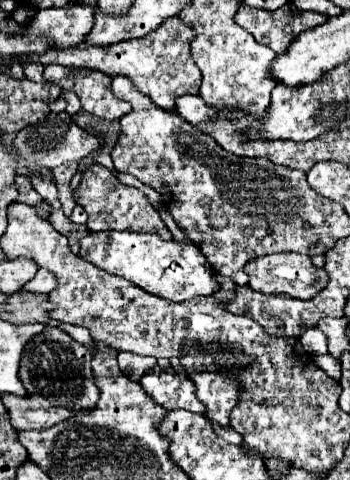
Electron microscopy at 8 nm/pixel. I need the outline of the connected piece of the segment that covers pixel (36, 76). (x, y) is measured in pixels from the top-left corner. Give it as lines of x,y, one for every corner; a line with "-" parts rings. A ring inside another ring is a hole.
23,61
23,71
25,77
34,82
44,82
45,79
43,78
43,71
44,66
39,63
28,63
-
25,63
29,64
28,69
25,69

